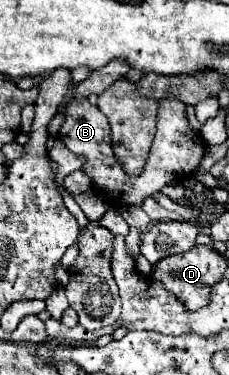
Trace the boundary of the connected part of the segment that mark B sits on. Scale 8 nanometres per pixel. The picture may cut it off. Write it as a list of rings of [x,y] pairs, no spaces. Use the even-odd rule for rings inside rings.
[[[160,99],[158,101],[158,121],[156,134],[148,155],[146,169],[140,177],[128,177],[124,169],[114,161],[114,151],[110,145],[110,125],[108,119],[100,113],[98,107],[84,101],[70,101],[66,105],[66,121],[60,129],[60,137],[64,145],[86,159],[82,171],[92,179],[94,189],[102,193],[110,205],[142,205],[142,201],[154,193],[158,193],[164,185],[176,181],[180,173],[188,177],[200,165],[204,155],[204,143],[200,135],[190,129],[186,119],[186,105],[178,99]],[[196,137],[196,141],[194,141]]]

